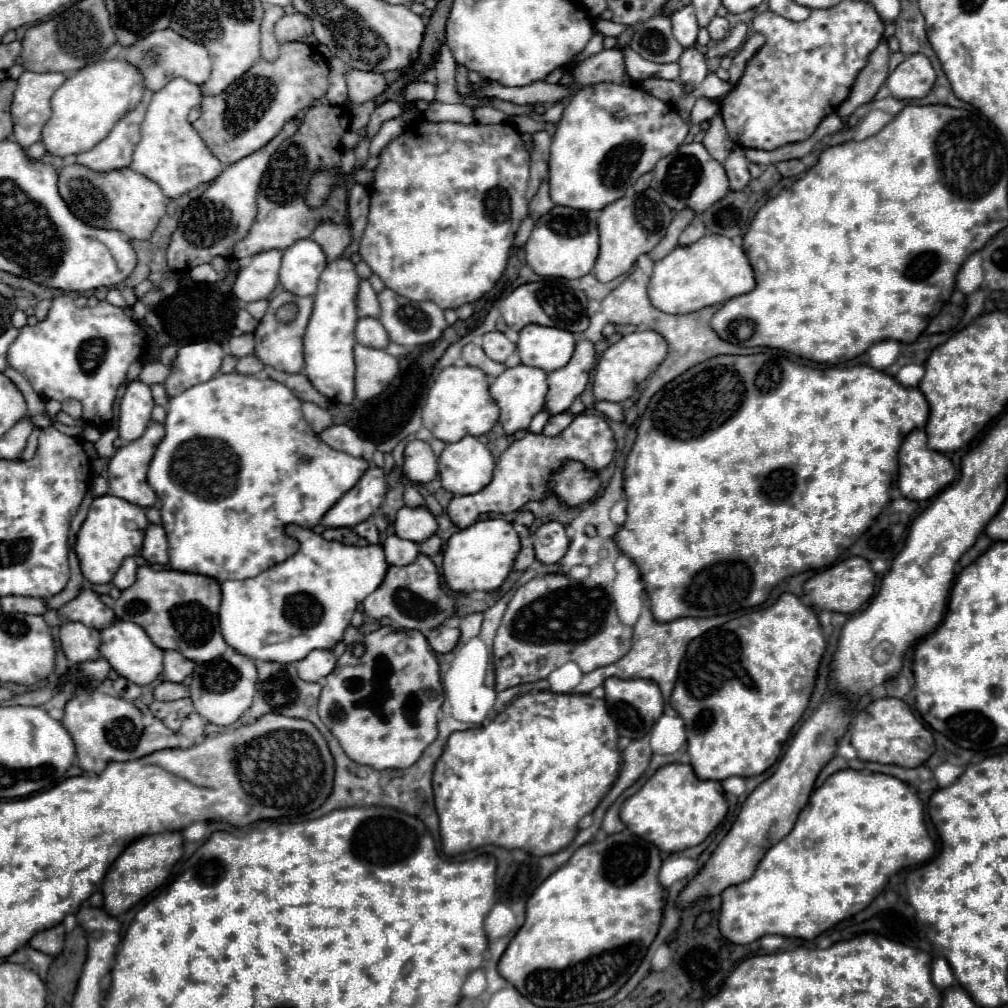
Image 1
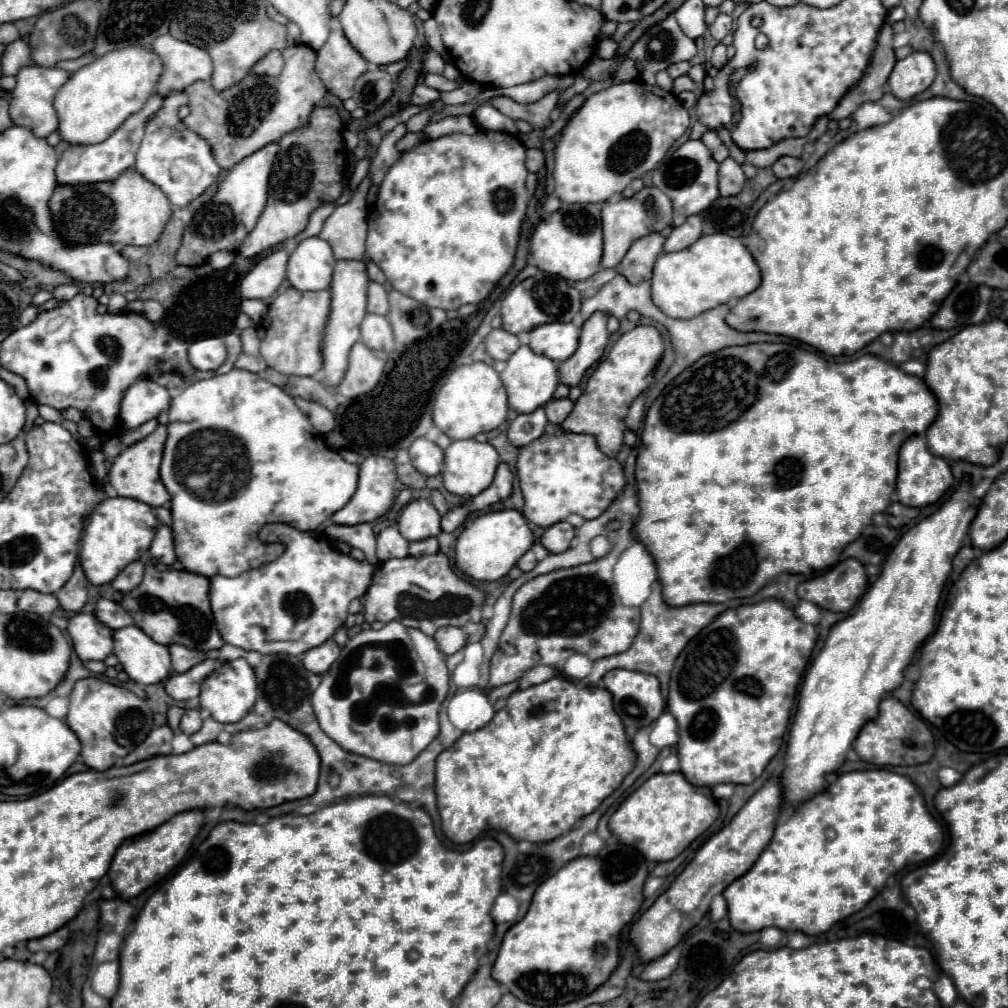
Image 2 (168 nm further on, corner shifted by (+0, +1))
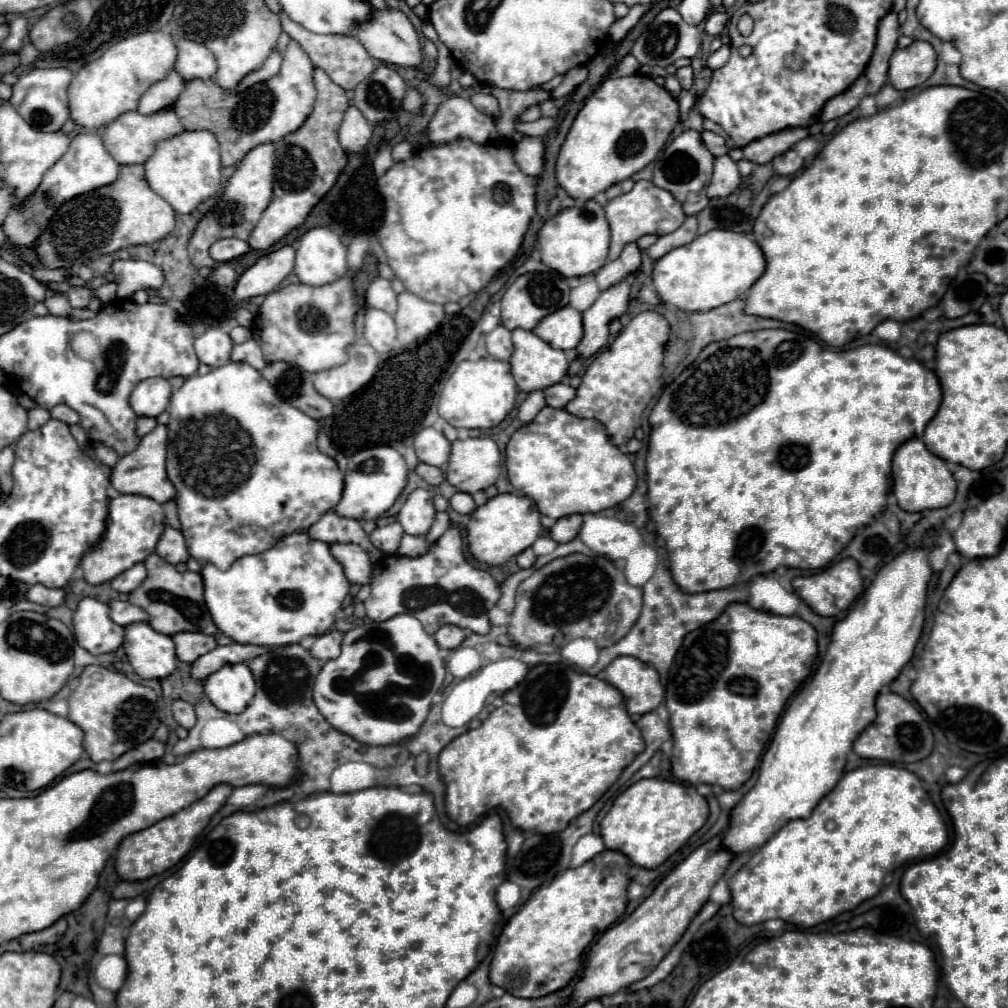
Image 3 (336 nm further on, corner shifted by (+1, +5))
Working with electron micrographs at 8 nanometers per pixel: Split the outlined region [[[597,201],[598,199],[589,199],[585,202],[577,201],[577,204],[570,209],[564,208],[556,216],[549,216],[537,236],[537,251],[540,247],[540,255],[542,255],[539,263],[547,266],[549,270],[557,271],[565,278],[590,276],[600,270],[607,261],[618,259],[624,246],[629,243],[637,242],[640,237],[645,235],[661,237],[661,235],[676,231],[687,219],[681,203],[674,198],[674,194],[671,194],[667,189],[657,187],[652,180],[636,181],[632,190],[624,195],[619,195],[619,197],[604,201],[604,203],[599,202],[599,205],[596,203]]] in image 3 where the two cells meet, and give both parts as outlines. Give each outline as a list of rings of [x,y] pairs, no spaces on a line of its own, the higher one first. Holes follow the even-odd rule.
[[[652,180],[634,182],[632,190],[624,193],[624,195],[619,195],[615,199],[604,201],[602,206],[606,220],[610,224],[611,232],[608,261],[618,259],[622,250],[624,250],[624,246],[637,242],[640,237],[645,235],[661,237],[661,235],[676,231],[687,219],[681,203],[674,198],[674,194],[671,194],[667,189],[657,187]]]
[[[577,201],[570,209],[564,208],[556,216],[549,216],[537,236],[537,251],[540,247],[542,255],[539,263],[565,278],[590,276],[606,264],[611,240],[610,224],[606,220],[602,203],[598,205],[597,201]]]

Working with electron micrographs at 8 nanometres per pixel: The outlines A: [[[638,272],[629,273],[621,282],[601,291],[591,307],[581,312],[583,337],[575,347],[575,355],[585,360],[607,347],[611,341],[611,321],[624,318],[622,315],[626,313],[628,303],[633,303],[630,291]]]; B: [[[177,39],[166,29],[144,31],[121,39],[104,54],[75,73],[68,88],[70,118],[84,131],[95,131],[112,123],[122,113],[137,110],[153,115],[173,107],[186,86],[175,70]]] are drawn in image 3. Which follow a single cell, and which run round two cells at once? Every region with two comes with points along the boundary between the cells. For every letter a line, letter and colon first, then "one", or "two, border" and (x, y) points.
A: one
B: two, border (173, 70), (162, 80), (154, 82), (141, 95), (137, 100), (137, 109)

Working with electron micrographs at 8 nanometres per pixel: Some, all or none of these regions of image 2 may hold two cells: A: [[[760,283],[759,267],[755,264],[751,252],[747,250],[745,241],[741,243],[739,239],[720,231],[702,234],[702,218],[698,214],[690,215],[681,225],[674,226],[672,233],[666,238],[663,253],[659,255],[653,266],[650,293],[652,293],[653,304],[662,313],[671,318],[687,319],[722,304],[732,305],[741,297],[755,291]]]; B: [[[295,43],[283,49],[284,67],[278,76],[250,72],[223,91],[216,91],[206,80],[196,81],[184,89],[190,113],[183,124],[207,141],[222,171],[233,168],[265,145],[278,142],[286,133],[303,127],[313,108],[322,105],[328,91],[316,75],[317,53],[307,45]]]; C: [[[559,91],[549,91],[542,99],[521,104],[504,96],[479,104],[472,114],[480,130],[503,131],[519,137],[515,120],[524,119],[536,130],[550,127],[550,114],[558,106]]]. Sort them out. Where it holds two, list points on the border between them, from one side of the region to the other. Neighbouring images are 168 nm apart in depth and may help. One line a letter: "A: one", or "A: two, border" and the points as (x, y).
A: two, border (702, 236), (699, 236), (688, 246), (680, 250), (663, 252)
B: one
C: two, border (488, 102), (501, 112), (514, 120)

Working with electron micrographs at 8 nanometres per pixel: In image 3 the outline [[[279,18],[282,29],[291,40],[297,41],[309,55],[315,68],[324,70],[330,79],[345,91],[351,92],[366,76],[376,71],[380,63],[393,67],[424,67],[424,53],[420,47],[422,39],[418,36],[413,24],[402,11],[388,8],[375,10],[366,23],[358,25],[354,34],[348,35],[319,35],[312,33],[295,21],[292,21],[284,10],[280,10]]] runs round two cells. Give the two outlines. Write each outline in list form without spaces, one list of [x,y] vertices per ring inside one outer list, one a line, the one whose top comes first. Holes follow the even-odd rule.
[[[388,8],[387,10],[375,10],[374,15],[371,16],[366,23],[358,25],[354,31],[354,35],[358,41],[366,48],[368,54],[377,62],[388,64],[393,67],[424,67],[424,53],[420,47],[422,39],[418,36],[413,24],[402,11]]]
[[[280,10],[279,18],[283,31],[287,33],[291,40],[297,41],[302,46],[302,49],[309,55],[311,63],[315,65],[315,68],[324,70],[330,76],[330,79],[336,85],[345,89],[345,91],[351,92],[360,82],[366,79],[366,76],[374,73],[377,66],[380,65],[377,60],[368,54],[366,48],[362,46],[354,34],[337,36],[312,33],[298,23],[295,23],[295,21],[292,21],[284,10]]]

